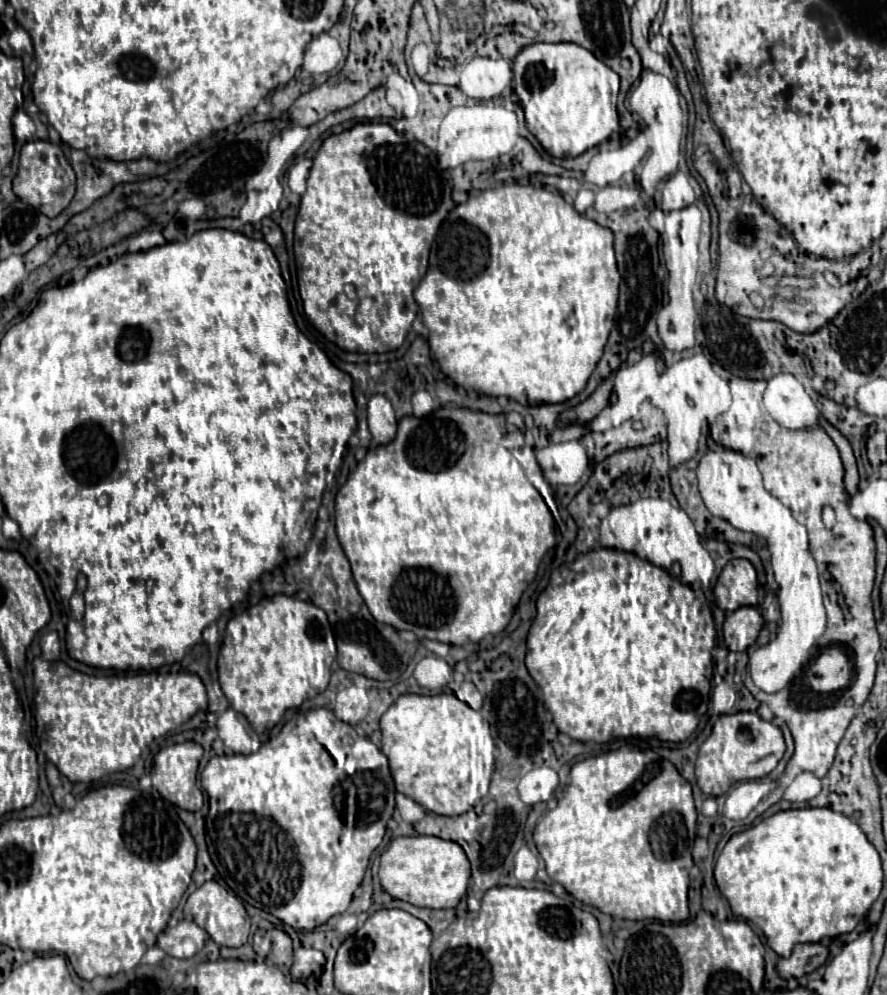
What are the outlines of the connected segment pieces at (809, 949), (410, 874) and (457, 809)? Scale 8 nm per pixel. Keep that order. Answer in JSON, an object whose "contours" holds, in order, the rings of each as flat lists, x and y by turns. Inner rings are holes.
{"contours":[[[809,943,809,945,797,945,793,949,793,955,787,959,779,959,777,971,783,979,799,979,815,969,819,969,827,961,829,949,821,943]],[[415,835,393,839,389,849,381,855,379,865,379,881,391,897,429,909,457,907,461,897,467,893,470,877,471,866,465,851,457,843,435,836]],[[451,690,437,695,401,695,383,713,381,733,381,751,389,759,395,789,423,805,427,811,455,817,473,809,475,803,487,795,495,761,495,743,491,739,490,724,481,715,481,710,471,709,467,703,459,701]]]}

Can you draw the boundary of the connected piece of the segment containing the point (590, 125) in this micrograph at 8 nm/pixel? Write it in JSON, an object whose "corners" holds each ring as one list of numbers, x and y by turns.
{"corners":[[535,43,519,51,513,61,513,89,525,111,527,127,553,157,577,157,587,149,603,143,609,135,620,130,617,100,619,77,603,61,575,43]]}

